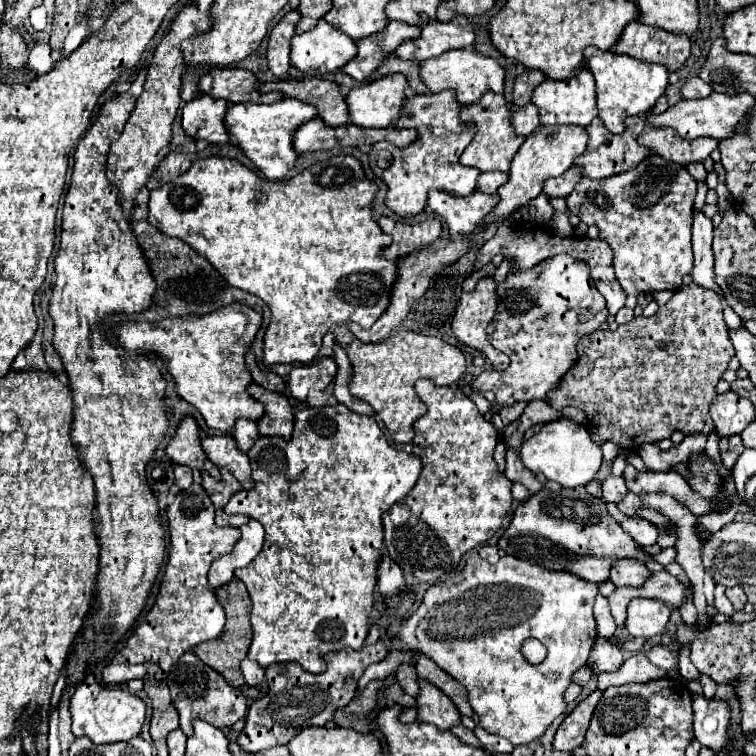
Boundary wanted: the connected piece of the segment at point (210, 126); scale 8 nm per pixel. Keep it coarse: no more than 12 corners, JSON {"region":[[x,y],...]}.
{"region":[[196,96],[182,108],[182,128],[192,138],[228,142],[228,104]]}

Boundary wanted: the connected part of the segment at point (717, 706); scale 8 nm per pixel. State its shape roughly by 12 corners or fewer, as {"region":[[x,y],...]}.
{"region":[[694,696],[694,736],[720,752],[728,744],[730,710]]}

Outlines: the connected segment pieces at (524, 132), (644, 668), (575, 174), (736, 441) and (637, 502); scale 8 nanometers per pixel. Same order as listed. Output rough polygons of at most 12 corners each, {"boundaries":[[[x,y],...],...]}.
{"boundaries":[[[526,104],[512,114],[520,136],[530,136],[540,126],[538,108]],[[644,654],[630,656],[618,672],[600,674],[598,688],[664,678]],[[570,166],[562,176],[546,180],[548,196],[566,196],[582,178],[580,168]],[[740,436],[720,438],[720,458],[728,470],[744,444]],[[628,492],[618,510],[628,518],[638,518],[642,500]]]}

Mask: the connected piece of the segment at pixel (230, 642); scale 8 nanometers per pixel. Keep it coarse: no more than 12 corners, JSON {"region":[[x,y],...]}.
{"region":[[234,578],[216,592],[222,634],[194,654],[232,686],[244,684],[252,602]]}

